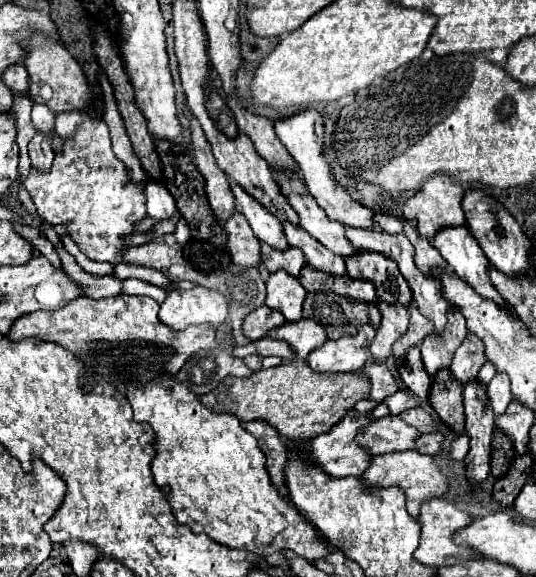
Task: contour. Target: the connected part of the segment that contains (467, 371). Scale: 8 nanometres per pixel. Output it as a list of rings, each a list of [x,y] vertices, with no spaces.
[[[468,334],[466,340],[458,346],[450,370],[462,384],[466,384],[478,376],[478,370],[482,368],[484,362],[486,362],[486,354],[482,340],[474,334]]]

